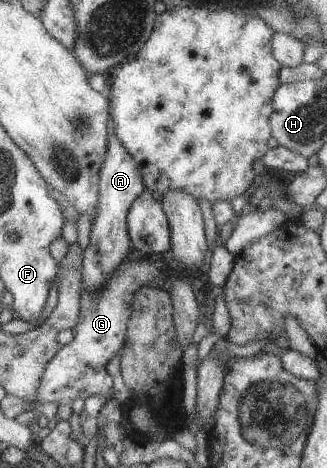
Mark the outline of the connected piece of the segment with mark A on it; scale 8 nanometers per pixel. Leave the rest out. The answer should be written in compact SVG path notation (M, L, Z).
M110 114L107 152L100 170L98 215L92 224L90 245L84 250L82 262L83 291L99 288L113 276L117 267L126 258L132 257L129 254L132 250L132 240L128 233L128 212L133 201L145 190L147 186L143 182L139 163L122 146Z

